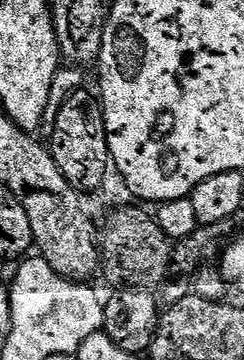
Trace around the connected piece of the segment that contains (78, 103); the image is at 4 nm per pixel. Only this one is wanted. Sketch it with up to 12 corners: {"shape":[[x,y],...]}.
{"shape":[[87,89],[61,105],[49,140],[80,193],[106,181],[103,109]]}

